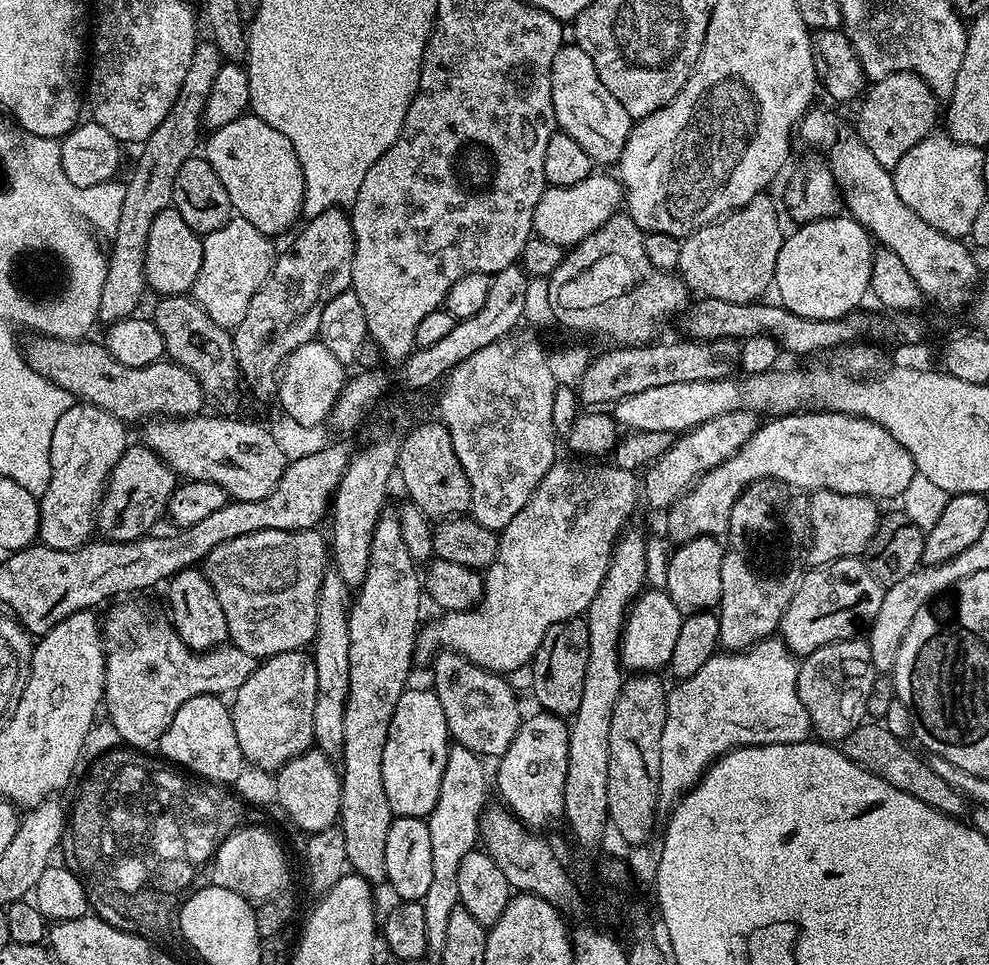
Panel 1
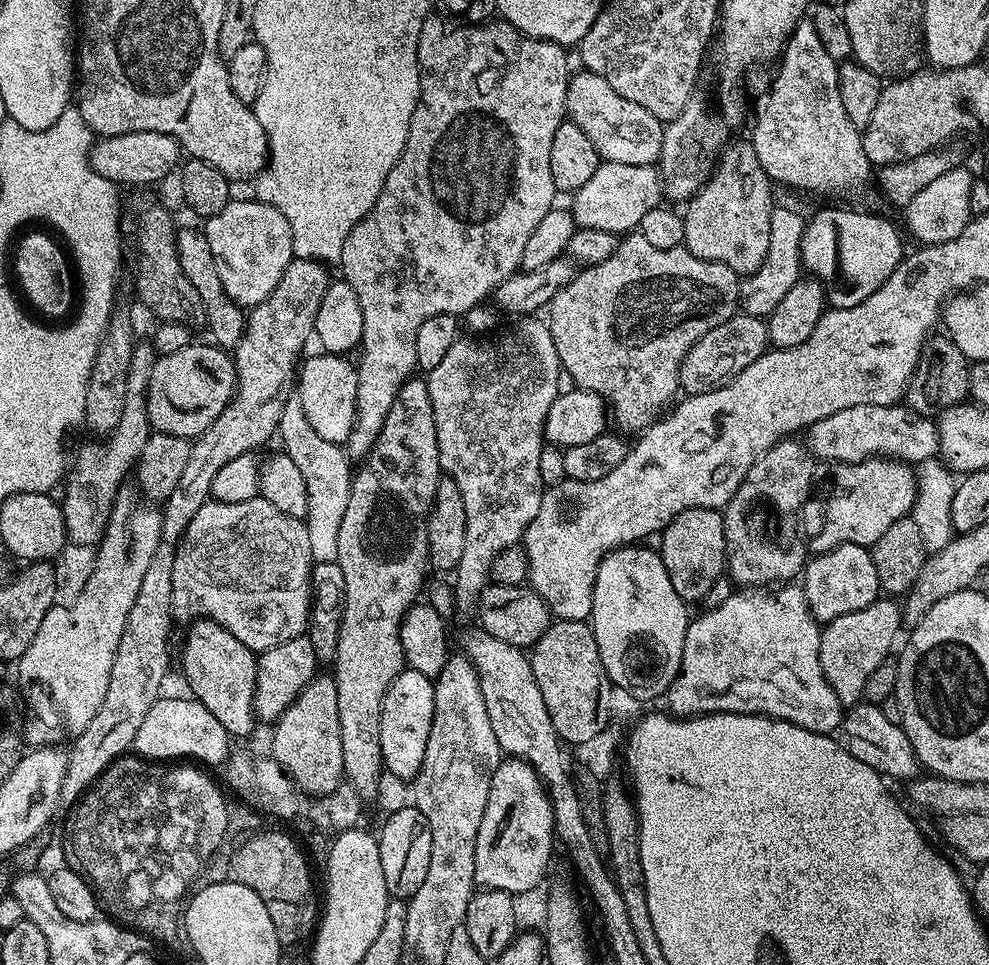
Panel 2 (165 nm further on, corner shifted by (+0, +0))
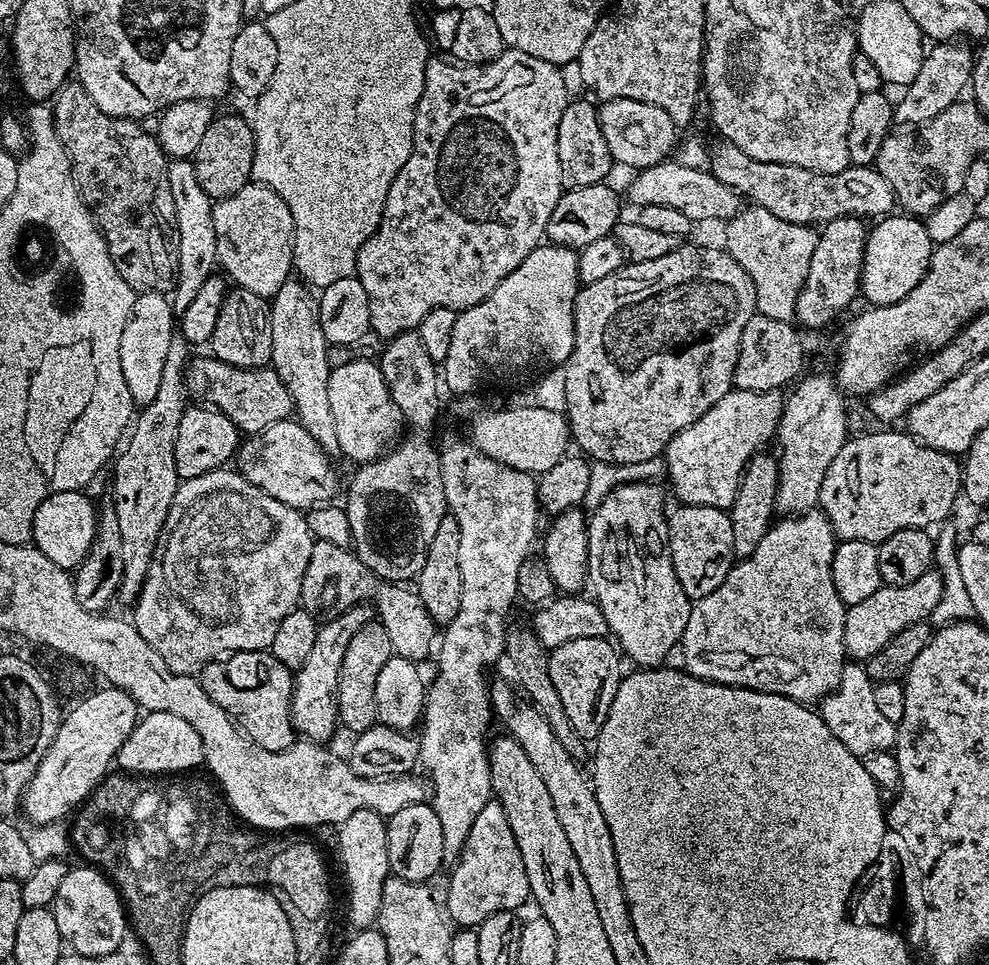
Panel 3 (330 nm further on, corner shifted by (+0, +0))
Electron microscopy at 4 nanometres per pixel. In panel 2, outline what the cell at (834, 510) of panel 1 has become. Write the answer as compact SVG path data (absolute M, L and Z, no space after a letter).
M873 458L871 460L860 460L857 464L832 464L830 470L832 470L832 489L829 490L828 501L824 504L824 521L821 522L820 529L816 532L816 537L814 537L813 540L810 540L810 548L813 553L819 554L822 552L829 552L843 544L873 546L894 522L907 517L909 513L911 513L912 504L916 501L916 473L907 463L891 458Z

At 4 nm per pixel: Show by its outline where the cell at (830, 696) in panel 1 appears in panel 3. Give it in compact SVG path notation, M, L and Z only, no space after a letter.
M935 570L922 574L917 581L908 586L881 586L870 594L870 598L862 598L862 602L847 605L846 630L844 631L844 651L853 661L867 662L871 656L878 654L894 634L906 630L911 624L927 621L932 615L934 606L938 606L938 598L942 598L944 579Z

